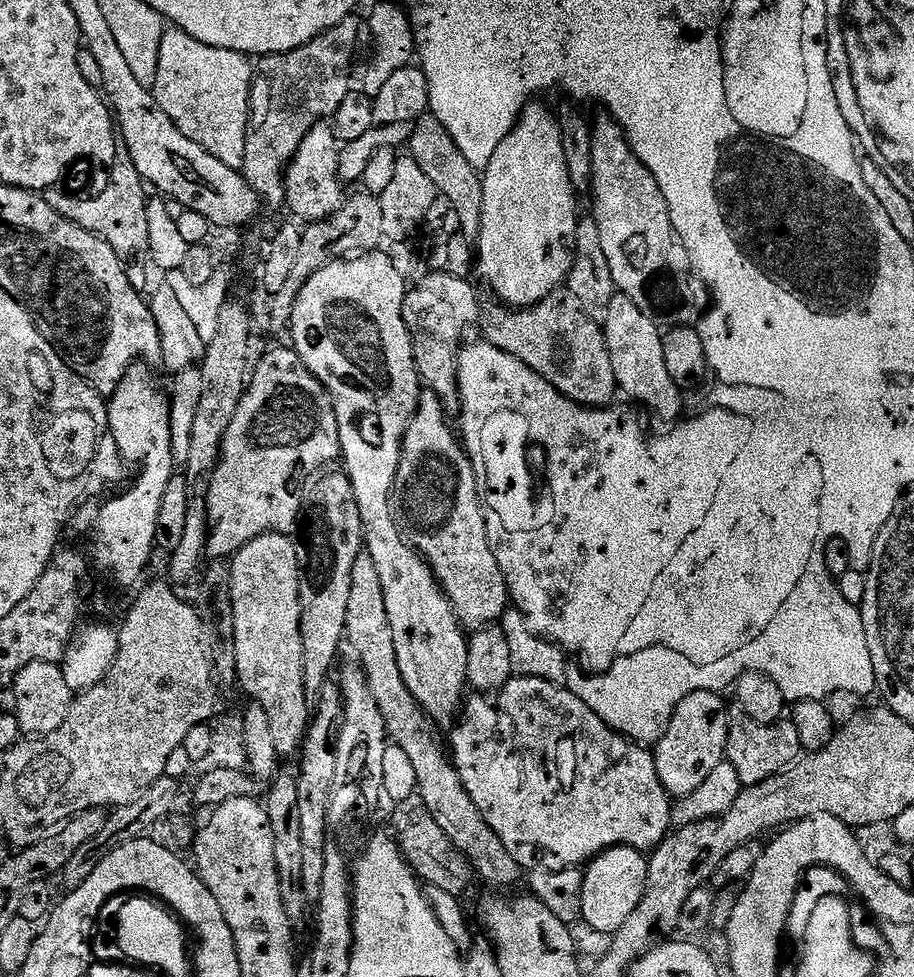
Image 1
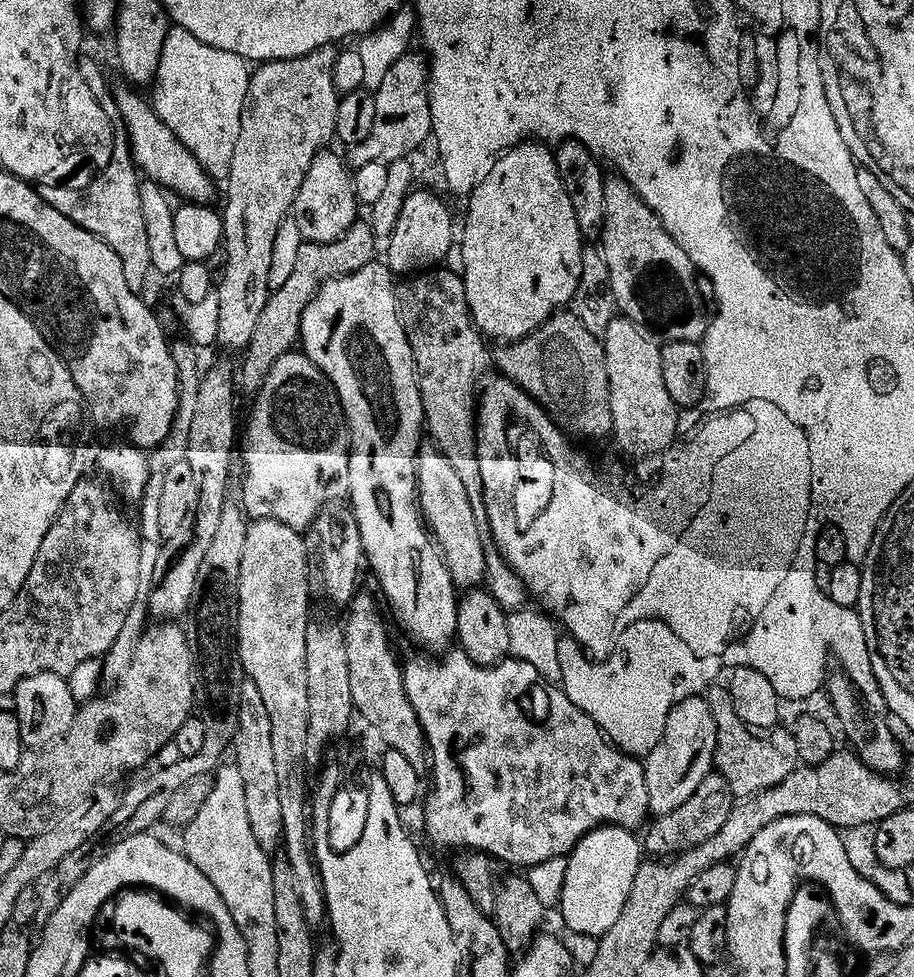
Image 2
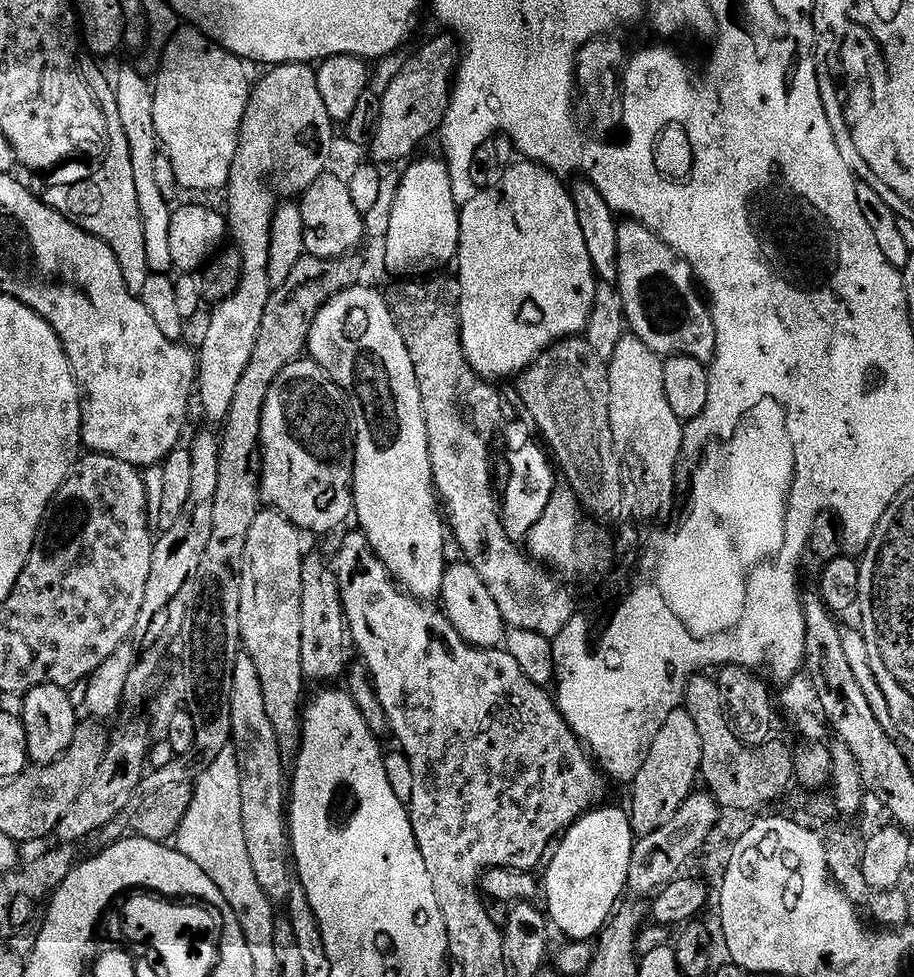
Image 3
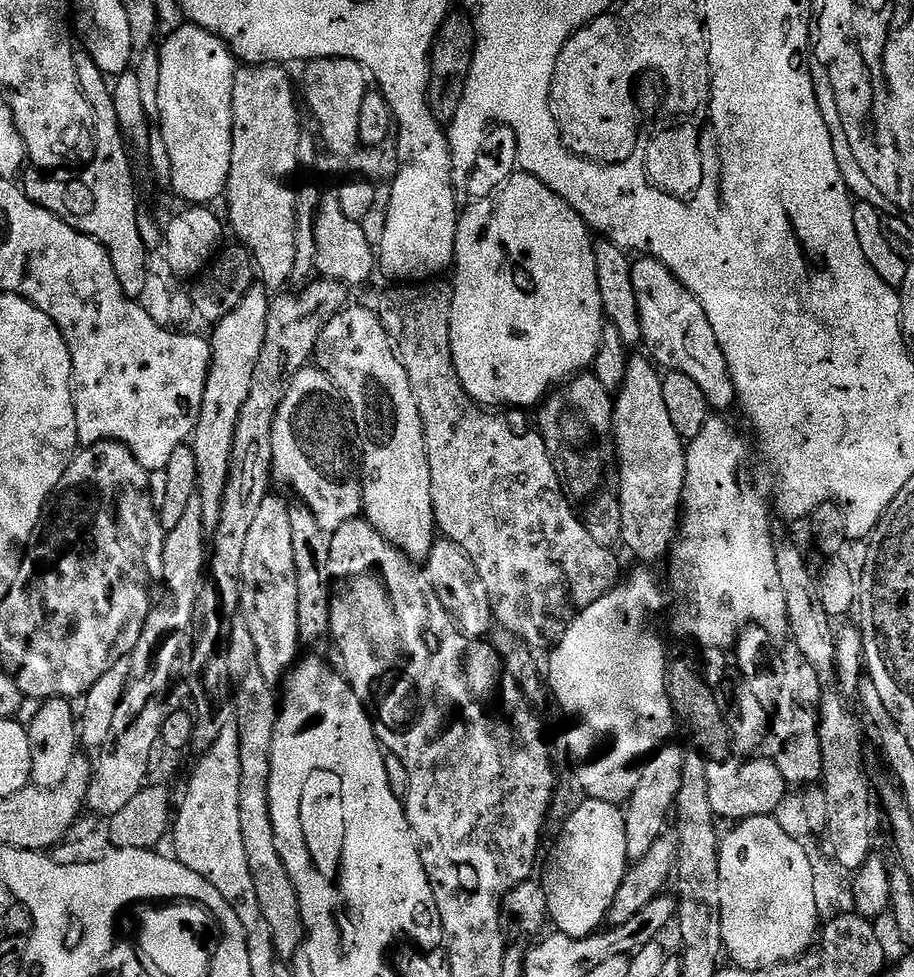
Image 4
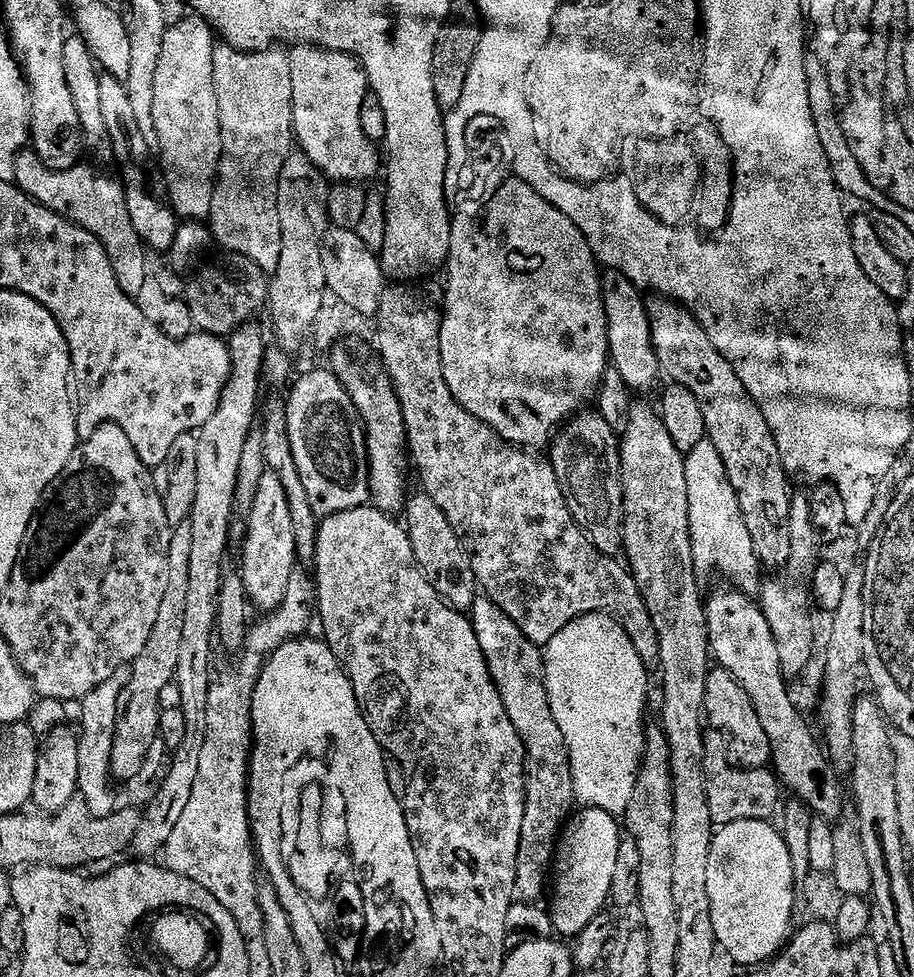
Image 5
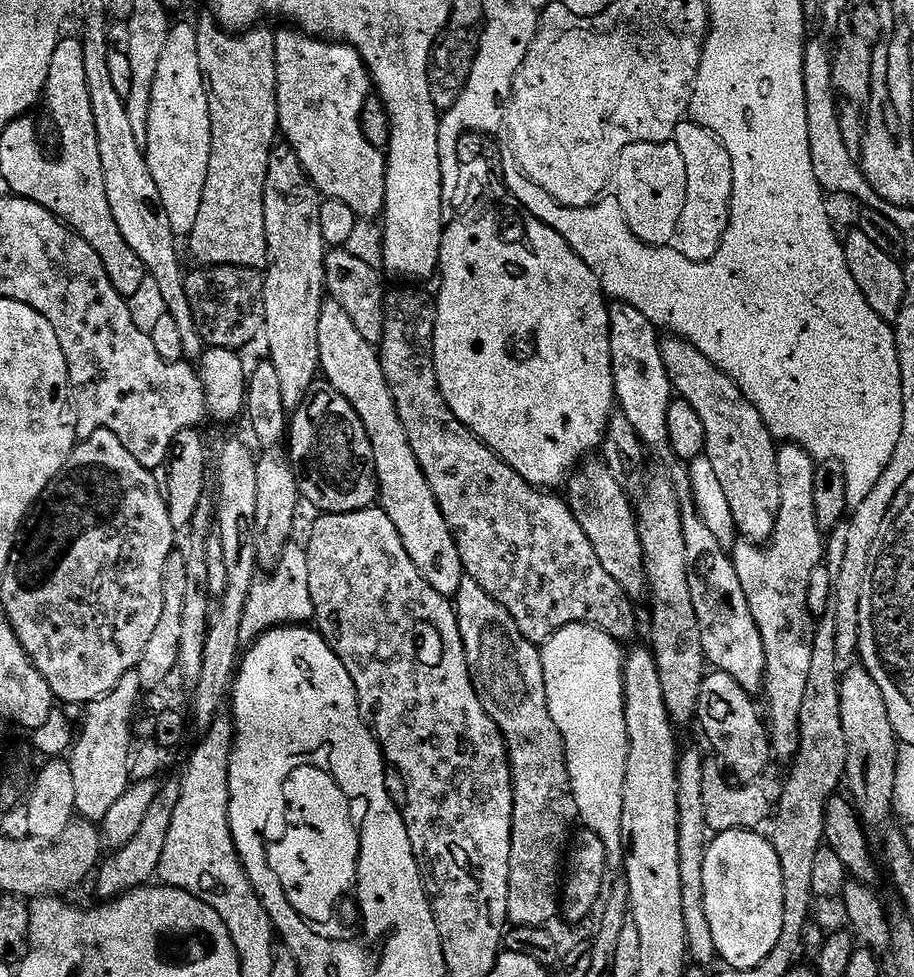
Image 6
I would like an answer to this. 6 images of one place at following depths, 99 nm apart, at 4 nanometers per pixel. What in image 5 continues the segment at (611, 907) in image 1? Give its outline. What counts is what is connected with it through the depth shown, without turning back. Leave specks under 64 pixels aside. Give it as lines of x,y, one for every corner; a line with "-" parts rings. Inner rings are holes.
584,806
569,819
560,833
554,871
550,876
550,915
557,937
575,938
586,926
591,925
596,915
605,911
622,839
621,825
619,828
616,822
617,817
606,814
606,810

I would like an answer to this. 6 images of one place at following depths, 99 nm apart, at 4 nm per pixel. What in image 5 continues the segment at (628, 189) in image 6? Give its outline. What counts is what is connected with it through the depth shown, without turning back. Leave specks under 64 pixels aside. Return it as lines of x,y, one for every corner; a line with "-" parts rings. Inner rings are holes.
683,139
640,142
636,153
640,165
640,205
664,224
673,226
689,219
694,208
696,191
700,189
700,160

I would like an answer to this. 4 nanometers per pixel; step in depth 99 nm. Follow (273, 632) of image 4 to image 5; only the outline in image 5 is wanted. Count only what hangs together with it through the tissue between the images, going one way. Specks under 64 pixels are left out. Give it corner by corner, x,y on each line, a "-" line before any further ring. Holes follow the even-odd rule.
270,471
258,482
258,494
254,494
254,506
246,513
248,533
244,536
244,557
240,560
238,573
245,586
249,605
261,608
261,613
273,612
286,598
286,586
290,574
297,569
294,523
290,516
290,504
282,483

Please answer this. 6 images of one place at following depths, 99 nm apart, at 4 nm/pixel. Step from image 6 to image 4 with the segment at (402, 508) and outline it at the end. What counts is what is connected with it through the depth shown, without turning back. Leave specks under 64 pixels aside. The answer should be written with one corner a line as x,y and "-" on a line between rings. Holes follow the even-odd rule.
440,538
432,545
426,561
426,575
430,586
434,586
434,594
438,594
438,602
446,606
450,618
462,632
473,638
484,638
493,631
490,594
486,594
486,586
482,583
482,578
478,578
474,562
470,562
467,554
453,540

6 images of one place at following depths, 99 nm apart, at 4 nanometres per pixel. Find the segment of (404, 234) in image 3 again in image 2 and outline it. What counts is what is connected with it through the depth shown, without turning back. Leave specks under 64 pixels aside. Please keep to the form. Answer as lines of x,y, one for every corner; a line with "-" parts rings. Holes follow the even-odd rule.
413,191
405,199
396,229
387,238
388,257
386,263
393,273
423,274
443,265
449,249
454,245
452,239
452,216
448,208
432,192

